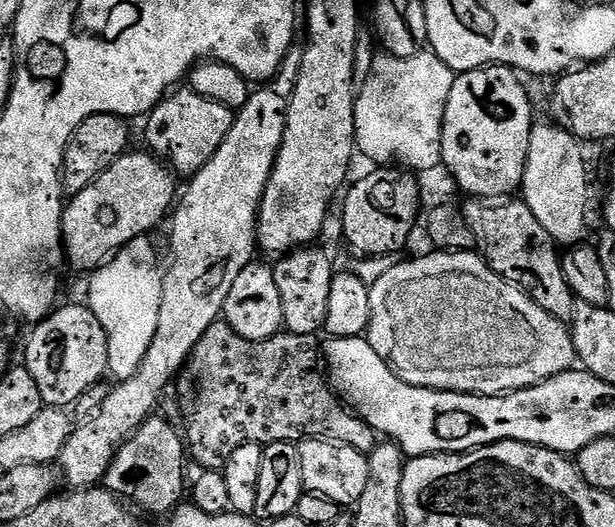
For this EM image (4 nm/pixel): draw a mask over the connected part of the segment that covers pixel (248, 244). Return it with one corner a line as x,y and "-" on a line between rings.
295,46
290,49
290,52
288,55
284,58
284,62
280,66
278,73
273,76
272,79
266,81
265,84
255,87
253,91
251,91
250,97
248,98
248,102
244,102
244,106
242,108
237,109
234,114
234,121
232,122
232,130
228,130
228,134
224,138
224,142
220,142
220,150
216,150
216,154
212,154
212,158
206,163
206,165
197,173
195,176
189,177
188,183
190,184
187,186
186,189
181,189
180,195
177,197
176,203
172,209
172,215
169,217
168,225
170,224
170,264
168,260
168,271
163,275
162,278
162,297
160,298
160,319
156,321
156,338
152,338
152,346
148,346
148,354
144,354
144,362
140,362
140,366
136,370
136,374
132,374
132,378
128,378
127,380
115,383
113,387
107,391
106,397
102,399
101,404
97,405
96,411
93,413
95,414
94,417
91,418
91,420
86,420
77,425
74,429
74,433
68,438
68,442
64,446
64,450
62,451
61,457
60,457
60,465
62,464
62,472
61,475
64,477
66,475
66,480
71,489
77,490
79,488
93,488
95,486
101,485
103,481
105,481
106,478
106,471
108,470
108,466
112,466
112,462
114,461
114,455
118,453
122,449
122,444
125,443
126,440
130,439
131,436
134,435
135,432
138,431
138,427
141,426
142,423
145,422
145,420
150,419
151,416
155,415
156,409
154,408
157,406
158,403
162,400
162,395
166,392
166,387
173,385
175,383
175,380
178,378
180,371
182,368
185,367
186,361
189,359
190,354
194,347
196,346
196,342
200,342
200,338
204,338
204,334
208,334
208,326
212,326
213,324
219,323
220,317
225,313
226,310
226,303
228,302
228,294
232,294
232,286
236,282
236,278
240,278
240,270
244,270
249,266
250,264
255,263
256,256
254,256
254,252
256,253
256,241
258,239
258,207
260,206
260,202
262,201
262,195
264,194
264,190
266,189
266,183
268,182
268,178
272,174
272,170
274,169
274,163
276,162
276,158
278,157
278,147
282,145
282,139
284,138
284,126
286,125
286,115
288,114
288,106
292,102
292,94
296,90
296,82
298,81
298,75
300,74
300,62
302,61
302,48

